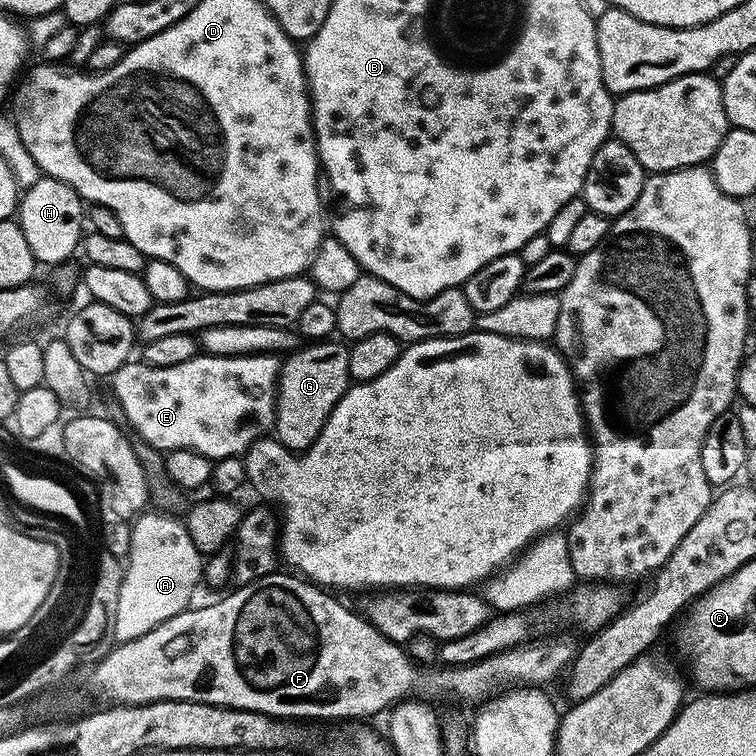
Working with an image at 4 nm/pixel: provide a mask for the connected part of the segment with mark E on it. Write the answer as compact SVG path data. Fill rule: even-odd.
M197 354L190 362L182 362L182 366L165 368L155 368L143 362L129 362L110 377L110 384L128 419L127 427L132 427L148 447L155 448L160 454L179 448L194 450L215 462L231 456L243 457L255 440L275 429L276 384L280 380L281 363L281 357L276 354L230 358Z

